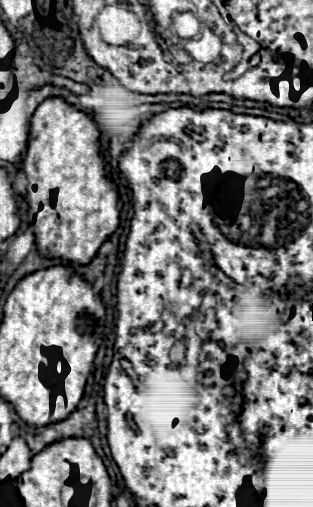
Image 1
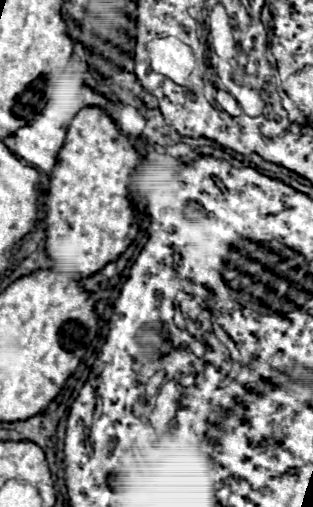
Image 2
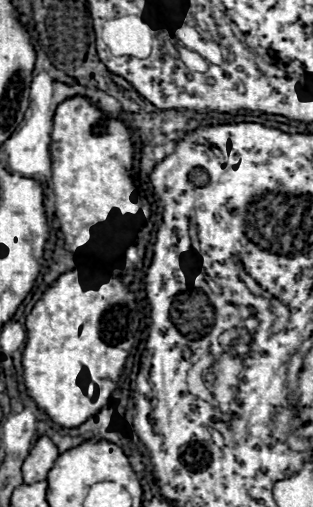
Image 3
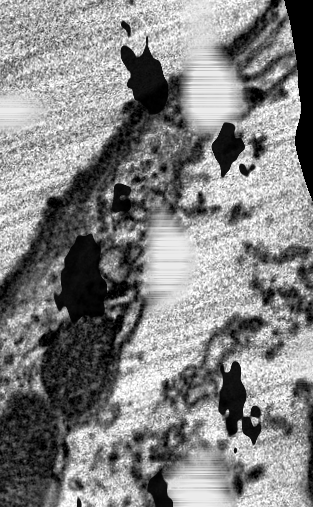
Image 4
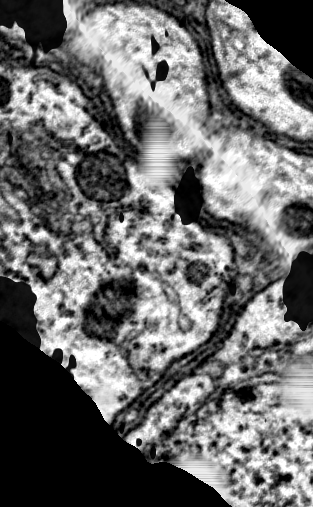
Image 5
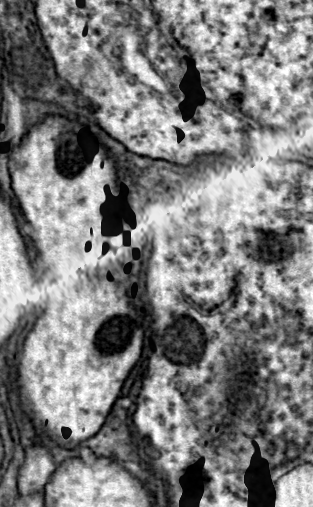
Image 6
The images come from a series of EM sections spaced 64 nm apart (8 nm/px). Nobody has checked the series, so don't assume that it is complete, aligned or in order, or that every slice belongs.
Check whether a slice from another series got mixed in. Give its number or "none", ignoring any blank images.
4

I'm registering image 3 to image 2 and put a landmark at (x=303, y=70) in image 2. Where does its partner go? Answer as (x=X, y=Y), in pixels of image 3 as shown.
(x=260, y=11)

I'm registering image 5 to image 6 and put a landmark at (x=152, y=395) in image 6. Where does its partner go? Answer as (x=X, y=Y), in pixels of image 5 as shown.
(x=83, y=117)

